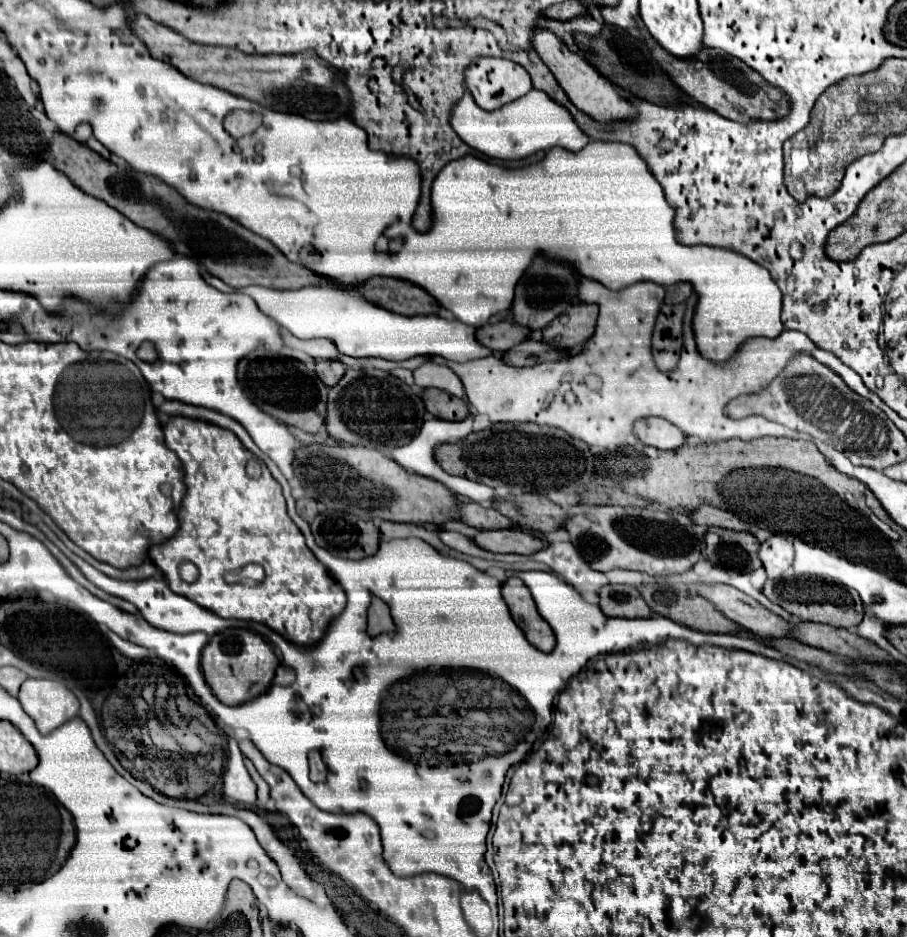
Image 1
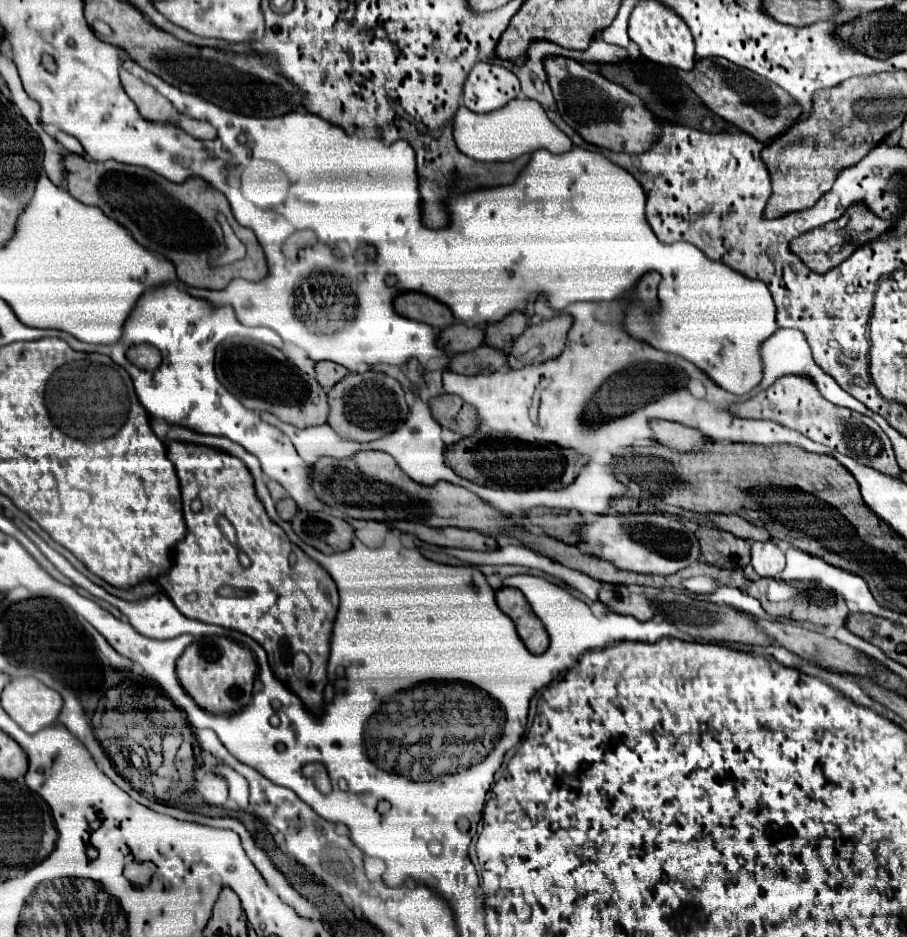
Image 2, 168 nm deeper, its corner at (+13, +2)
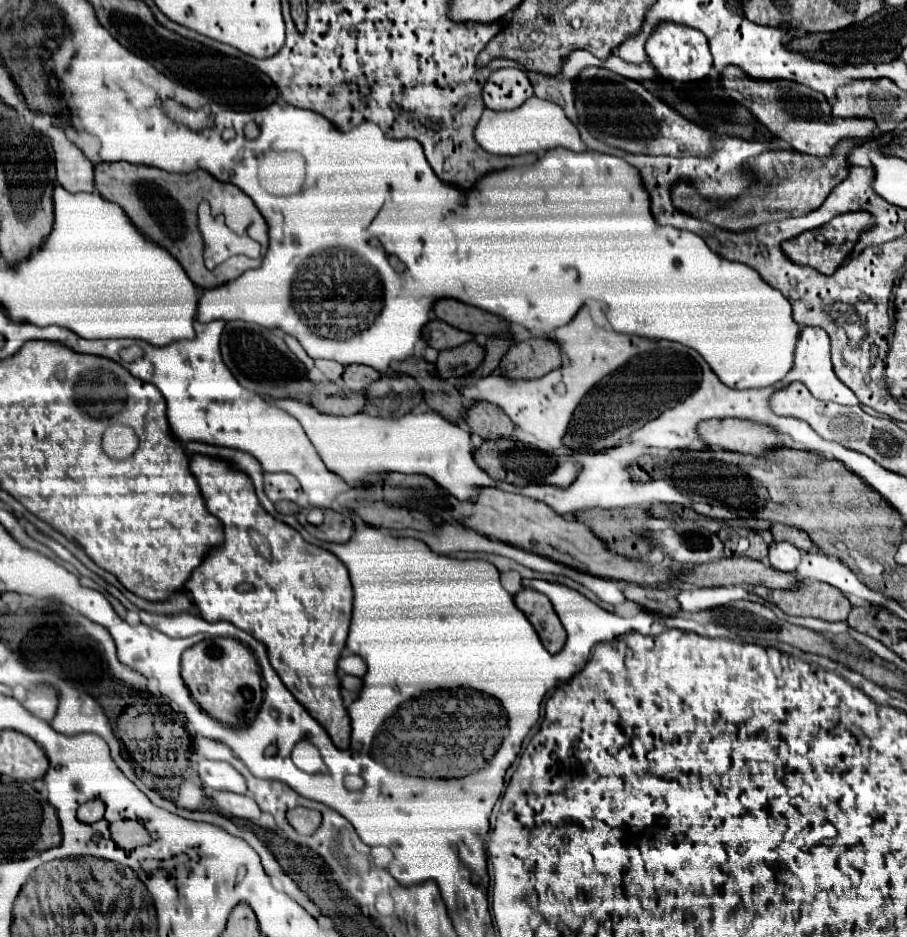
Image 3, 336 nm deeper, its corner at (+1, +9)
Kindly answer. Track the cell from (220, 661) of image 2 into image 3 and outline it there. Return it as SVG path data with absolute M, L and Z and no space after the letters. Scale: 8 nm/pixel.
M233 637L205 639L189 647L181 659L181 677L203 709L233 729L249 725L261 707L263 687L255 653Z

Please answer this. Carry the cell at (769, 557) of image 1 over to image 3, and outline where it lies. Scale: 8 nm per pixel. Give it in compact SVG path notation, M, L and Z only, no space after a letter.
M771 543L769 545L769 563L779 571L795 571L801 559L801 551L791 543Z

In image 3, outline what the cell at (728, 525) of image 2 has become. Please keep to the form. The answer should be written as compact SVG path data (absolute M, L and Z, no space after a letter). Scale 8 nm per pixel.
M775 523L769 531L773 535L773 541L787 541L787 543L795 545L801 551L809 551L813 547L813 543L809 541L807 533L801 531L801 529L797 529L797 527L789 527L789 525Z

